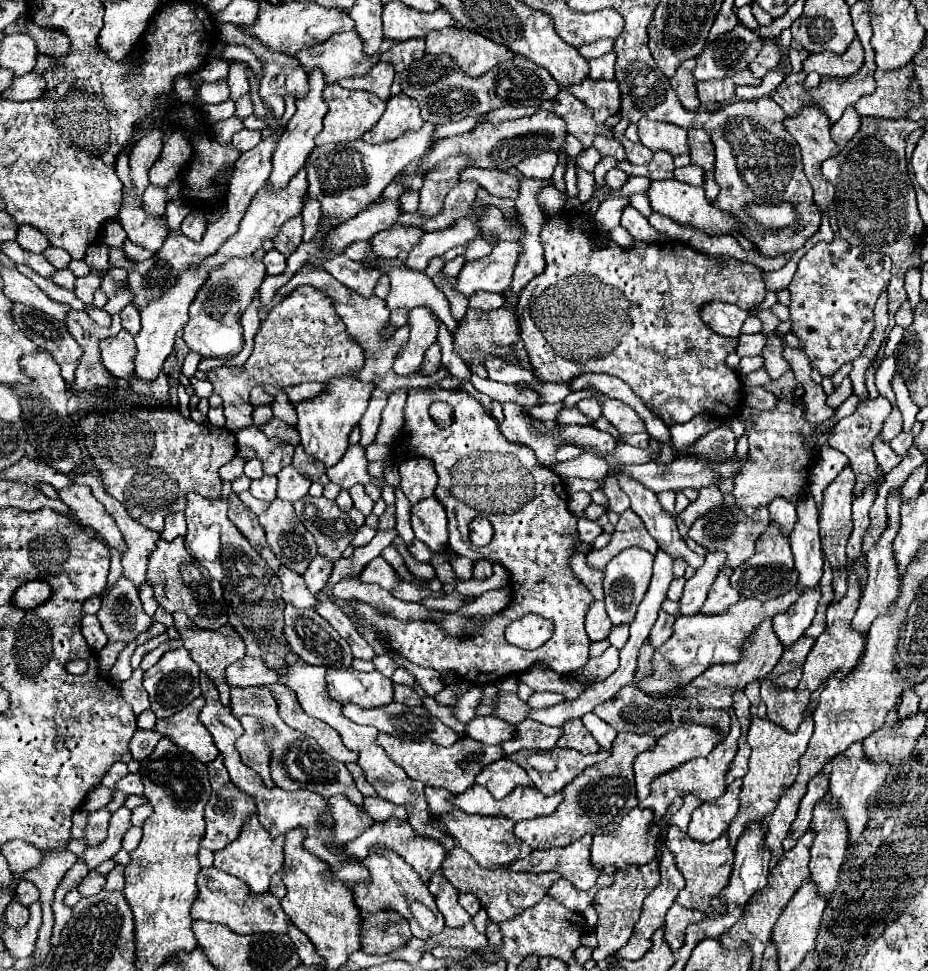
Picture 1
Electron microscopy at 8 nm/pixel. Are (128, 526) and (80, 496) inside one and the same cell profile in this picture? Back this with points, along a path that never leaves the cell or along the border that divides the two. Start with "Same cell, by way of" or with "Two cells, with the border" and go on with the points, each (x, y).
Two cells, with the border (73, 482), (88, 487), (93, 496), (105, 506), (107, 512), (116, 521), (118, 529), (121, 529), (126, 542), (126, 552), (122, 557)

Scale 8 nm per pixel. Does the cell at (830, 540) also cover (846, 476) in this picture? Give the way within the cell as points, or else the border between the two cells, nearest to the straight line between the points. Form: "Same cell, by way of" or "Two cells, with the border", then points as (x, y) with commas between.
Same cell, by way of (832, 521)

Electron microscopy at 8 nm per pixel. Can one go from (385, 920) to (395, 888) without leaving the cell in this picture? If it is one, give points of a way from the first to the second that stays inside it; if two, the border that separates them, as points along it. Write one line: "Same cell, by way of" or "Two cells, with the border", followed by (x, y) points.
Two cells, with the border (360, 911), (370, 912), (381, 911), (386, 909), (396, 910), (399, 914), (401, 914), (403, 918), (406, 918), (409, 921), (413, 937)

